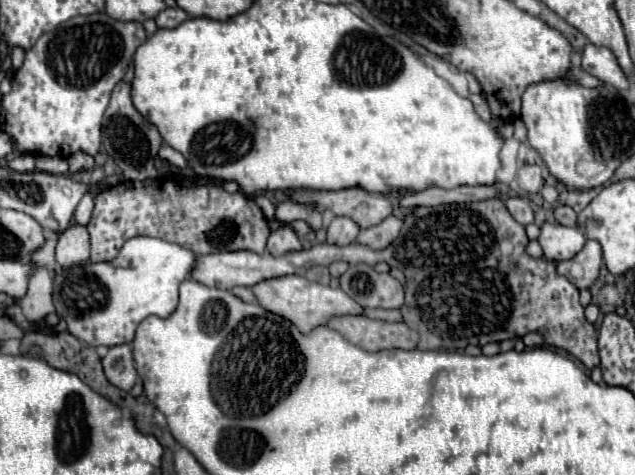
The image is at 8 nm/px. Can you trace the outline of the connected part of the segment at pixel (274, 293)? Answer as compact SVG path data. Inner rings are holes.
M287 275L287 277L273 277L267 281L259 281L259 285L251 287L253 295L257 297L259 305L271 313L277 313L289 319L301 333L309 333L311 329L327 323L327 317L335 315L359 315L363 307L359 307L349 295L341 289L323 287L315 281L309 281L301 275Z

